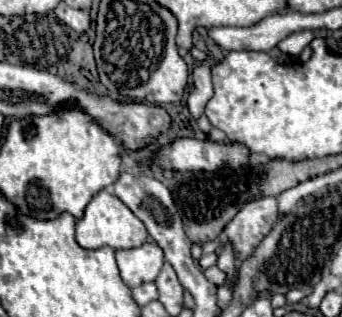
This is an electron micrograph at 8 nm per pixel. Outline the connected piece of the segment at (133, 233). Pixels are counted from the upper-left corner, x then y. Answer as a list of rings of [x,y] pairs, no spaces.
[[[107,190],[95,194],[85,208],[83,218],[77,220],[77,242],[87,250],[95,250],[101,246],[111,246],[115,250],[137,248],[145,240],[147,240],[145,224],[115,194],[109,194]]]

